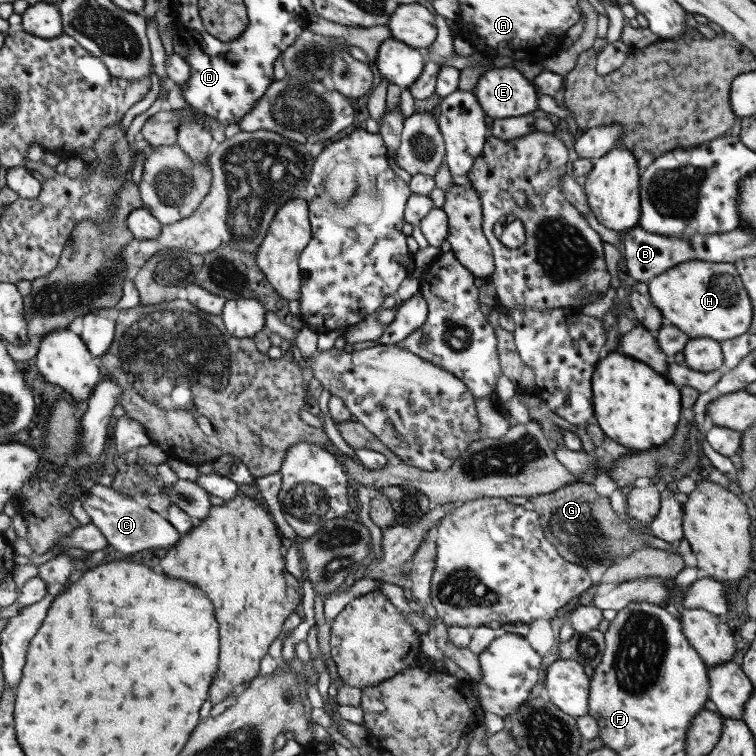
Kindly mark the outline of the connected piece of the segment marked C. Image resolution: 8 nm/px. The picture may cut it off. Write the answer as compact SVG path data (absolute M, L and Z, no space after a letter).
M98 482L83 489L80 499L83 510L89 516L89 522L101 531L109 545L125 556L131 556L142 550L155 550L155 548L169 550L181 537L167 519L149 509L143 501L117 493Z

